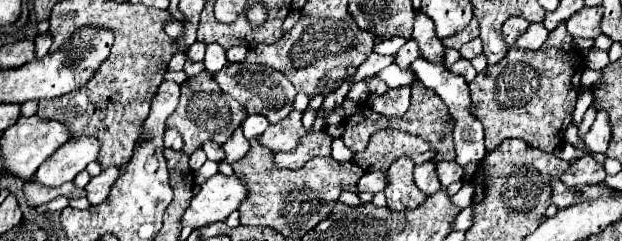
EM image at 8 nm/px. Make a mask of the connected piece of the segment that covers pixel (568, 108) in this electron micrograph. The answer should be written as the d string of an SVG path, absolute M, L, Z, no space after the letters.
M560 23L548 35L542 49L524 51L512 47L502 61L488 65L482 73L478 73L474 81L468 83L472 97L470 111L484 125L486 149L496 149L500 141L516 137L546 153L554 151L564 141L566 119L568 123L572 119L582 71L584 57L572 47L572 37L568 35L566 25Z

